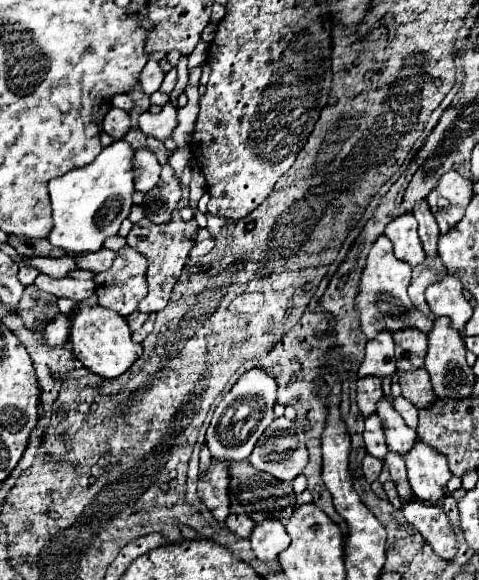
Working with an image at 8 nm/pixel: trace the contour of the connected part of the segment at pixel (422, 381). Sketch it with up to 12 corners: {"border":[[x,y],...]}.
{"border":[[424,368],[398,370],[402,396],[416,408],[434,400]]}

